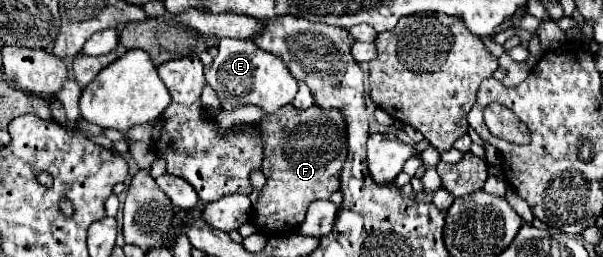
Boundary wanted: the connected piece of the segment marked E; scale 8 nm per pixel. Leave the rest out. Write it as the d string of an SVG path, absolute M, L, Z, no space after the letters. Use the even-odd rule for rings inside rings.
M220 39L218 55L212 65L206 69L206 83L216 91L218 99L224 103L224 109L230 111L230 101L240 99L242 105L258 105L264 113L274 113L280 107L292 103L298 83L286 69L286 65L268 51L262 51L254 41L238 39Z

